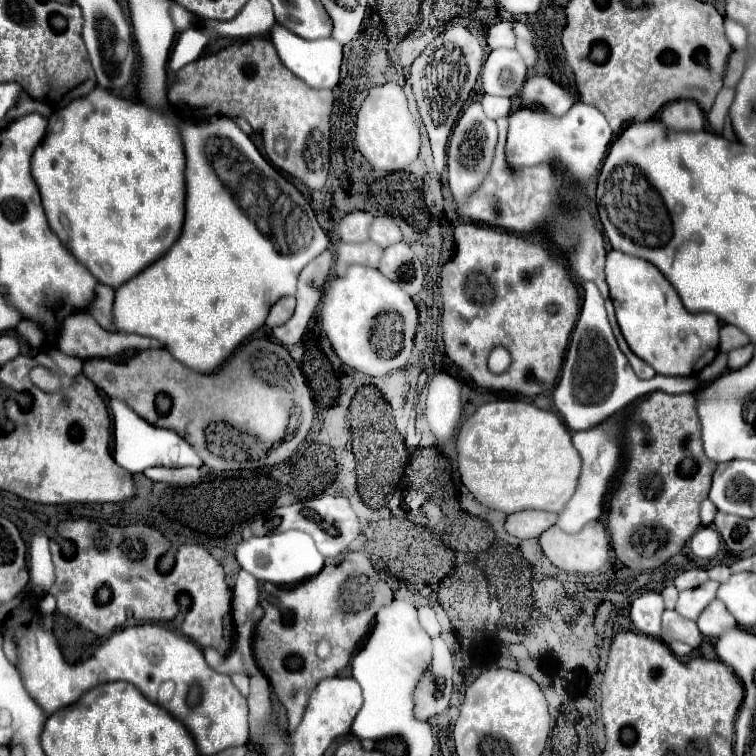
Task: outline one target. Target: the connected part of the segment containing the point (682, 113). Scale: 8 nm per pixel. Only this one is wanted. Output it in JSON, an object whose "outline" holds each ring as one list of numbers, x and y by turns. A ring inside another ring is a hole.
{"outline":[[676,100,670,102,662,114,662,122,672,130,702,130,706,122,706,114,694,100]]}

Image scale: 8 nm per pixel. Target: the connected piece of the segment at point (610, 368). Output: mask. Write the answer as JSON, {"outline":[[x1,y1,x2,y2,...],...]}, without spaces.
{"outline":[[594,282,584,284,584,304,580,310,580,318,576,322,576,330,572,334,572,342,568,348,568,356,562,368,562,378,552,392,552,400,564,418,564,424,578,432,590,430,604,422,606,418,620,412,618,408,618,344,612,334,612,328,606,318,604,298,600,296]]}

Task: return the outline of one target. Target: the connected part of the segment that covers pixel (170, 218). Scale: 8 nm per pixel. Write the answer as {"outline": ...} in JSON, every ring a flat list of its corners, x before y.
{"outline":[[102,86,50,116,46,136,30,160,50,230,98,282,112,288,164,256,178,238,184,222,184,166,182,138,172,116,118,98]]}

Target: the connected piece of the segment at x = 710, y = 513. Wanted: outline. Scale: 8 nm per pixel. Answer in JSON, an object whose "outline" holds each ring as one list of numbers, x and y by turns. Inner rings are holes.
{"outline":[[706,498,706,500,700,504,700,520,702,520,702,526,712,524,714,516,716,516,716,508,714,508,714,504]]}

